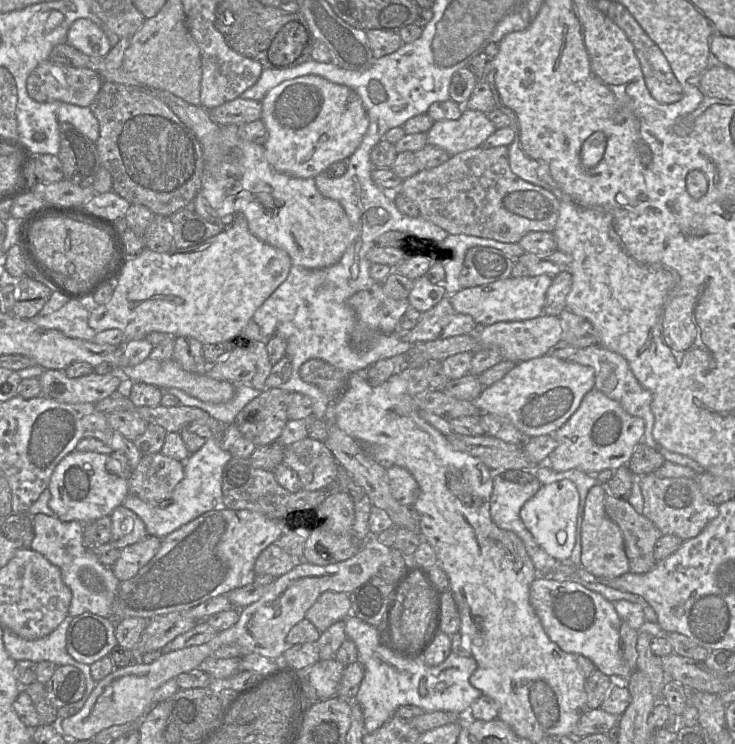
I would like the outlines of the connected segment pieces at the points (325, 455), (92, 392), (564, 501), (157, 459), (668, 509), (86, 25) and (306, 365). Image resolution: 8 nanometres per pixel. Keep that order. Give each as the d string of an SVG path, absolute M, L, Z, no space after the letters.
M308 437L285 446L283 463L297 473L302 489L307 491L332 484L340 468L324 442Z
M46 370L39 378L41 384L41 396L56 402L66 404L92 403L111 396L118 388L121 380L111 373L98 375L96 372L79 378L68 378L63 371Z
M569 479L542 485L538 492L524 503L520 517L537 544L550 556L569 562L575 546L579 493Z
M161 452L143 455L128 479L129 495L145 502L171 499L176 486L184 477L184 462Z
M655 474L638 477L644 499L643 515L662 533L689 540L698 536L719 514L719 506L703 496L698 481L692 478L659 478Z
M86 18L77 19L71 24L67 42L92 60L102 60L111 49L104 31Z
M320 359L304 362L299 370L300 378L304 382L317 387L327 396L330 409L343 394L350 374Z

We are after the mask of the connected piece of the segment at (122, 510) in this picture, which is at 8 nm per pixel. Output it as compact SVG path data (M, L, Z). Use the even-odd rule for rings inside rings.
M123 505L118 506L111 514L112 529L110 544L123 549L148 537L144 522Z

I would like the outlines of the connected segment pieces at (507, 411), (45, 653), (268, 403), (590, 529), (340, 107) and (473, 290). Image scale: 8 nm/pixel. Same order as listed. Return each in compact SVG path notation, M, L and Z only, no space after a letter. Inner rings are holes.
M546 354L515 364L502 379L484 388L475 404L481 414L504 417L533 438L553 435L575 413L584 396L593 388L593 368Z
M68 615L49 635L36 639L24 639L11 630L3 628L3 643L8 654L15 661L30 660L35 663L50 661L56 666L77 667L85 676L86 690L83 697L68 706L58 709L57 719L63 720L78 713L86 703L97 682L91 676L90 665L74 660L66 649L67 631L73 617Z
M281 388L265 389L238 413L234 424L256 447L278 441L288 422L289 394Z
M593 486L587 496L581 526L581 566L596 578L615 578L629 572L623 534L619 526L605 511L606 488Z
M317 75L286 80L261 100L268 138L263 144L270 166L297 178L315 178L332 163L348 159L360 145L369 118L360 96L350 87Z
M545 274L509 277L485 285L463 288L447 296L456 312L471 316L478 327L483 327L498 322L528 320L543 314L545 296L551 281L552 277Z

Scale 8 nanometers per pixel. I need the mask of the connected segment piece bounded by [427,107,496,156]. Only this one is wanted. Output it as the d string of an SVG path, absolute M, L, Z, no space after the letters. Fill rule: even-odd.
M463 107L459 119L433 123L427 132L427 144L437 146L453 156L480 147L495 131L495 126L485 113Z

